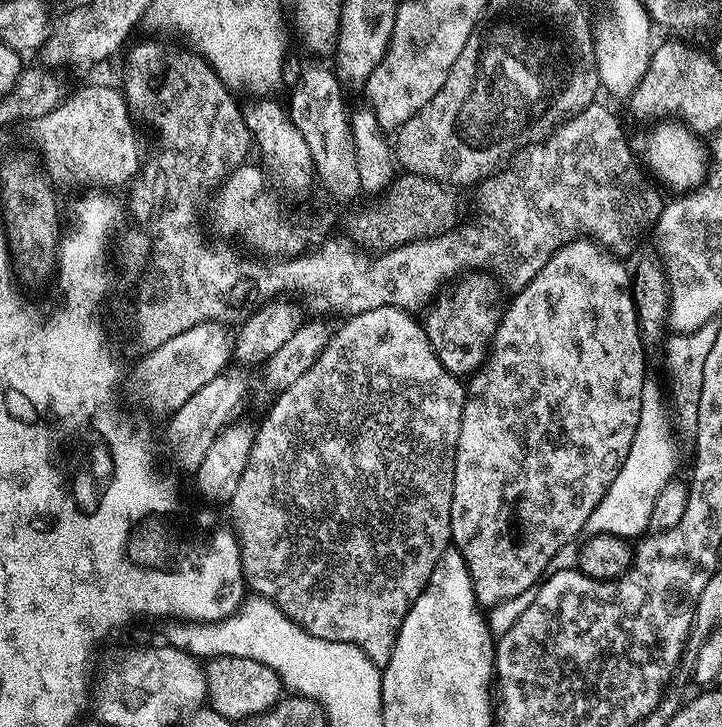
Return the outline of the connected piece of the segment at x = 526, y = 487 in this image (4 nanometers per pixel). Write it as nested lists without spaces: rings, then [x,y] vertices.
[[[581,238],[570,242],[566,246],[562,246],[550,258],[550,262],[546,262],[546,266],[542,266],[542,270],[538,270],[538,274],[526,285],[520,292],[515,293],[511,297],[512,305],[503,309],[500,317],[500,324],[496,327],[496,333],[492,335],[492,346],[488,353],[487,360],[472,373],[466,384],[466,395],[464,398],[464,409],[462,410],[462,426],[458,434],[458,446],[456,447],[456,461],[454,462],[454,494],[450,504],[450,514],[452,518],[452,538],[451,543],[460,547],[462,558],[466,563],[469,575],[471,576],[477,595],[484,601],[489,600],[490,603],[496,604],[499,600],[512,600],[515,596],[520,596],[523,592],[531,593],[533,589],[541,583],[542,577],[548,572],[548,563],[558,554],[558,550],[568,548],[571,540],[579,534],[584,528],[584,523],[592,520],[592,511],[598,506],[598,502],[602,502],[602,498],[607,494],[608,487],[614,482],[614,478],[619,474],[620,468],[623,466],[624,460],[630,454],[631,444],[634,442],[635,432],[639,428],[640,416],[646,409],[644,403],[644,344],[640,324],[636,321],[636,307],[632,301],[632,278],[630,268],[627,268],[623,259],[617,258],[607,248],[603,248],[594,240]]]

